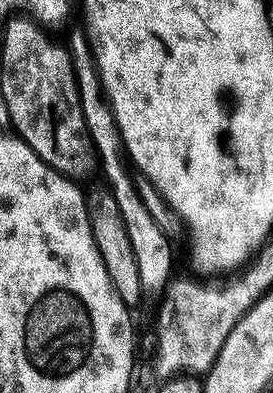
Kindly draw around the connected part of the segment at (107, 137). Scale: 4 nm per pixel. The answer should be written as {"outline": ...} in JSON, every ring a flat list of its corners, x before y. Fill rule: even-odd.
{"outline":[[82,29,80,30,75,30,71,34,69,53,71,64,75,68,75,83,79,89,79,99,87,125,87,137,91,139,94,153,96,155,99,153,99,162,103,165,104,176,107,177,106,185,117,200,117,208,121,208,121,220,125,220,125,229,129,231,129,241,133,244,133,256,137,256,137,272,141,276,141,284,145,288,151,288,151,286,163,288,173,276,171,265,174,264,175,258,171,255,172,239,158,226,157,221,153,220,149,209,138,194,135,178,125,161,123,140,119,137,115,117,104,95,99,72,95,69,95,55,91,49,91,43,88,35]]}

